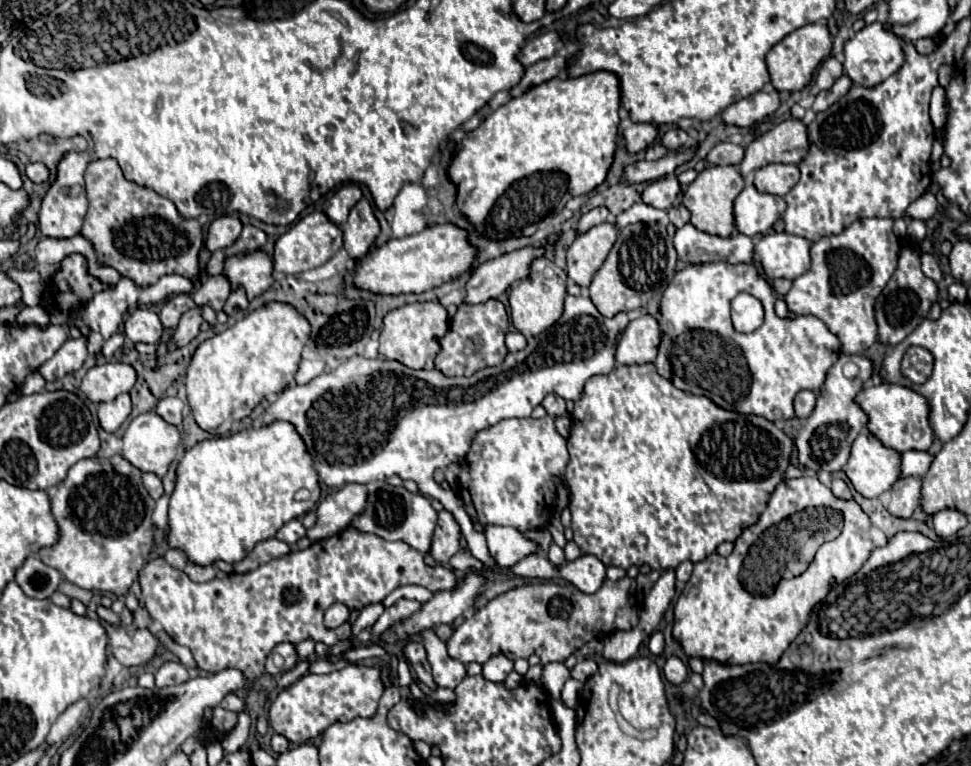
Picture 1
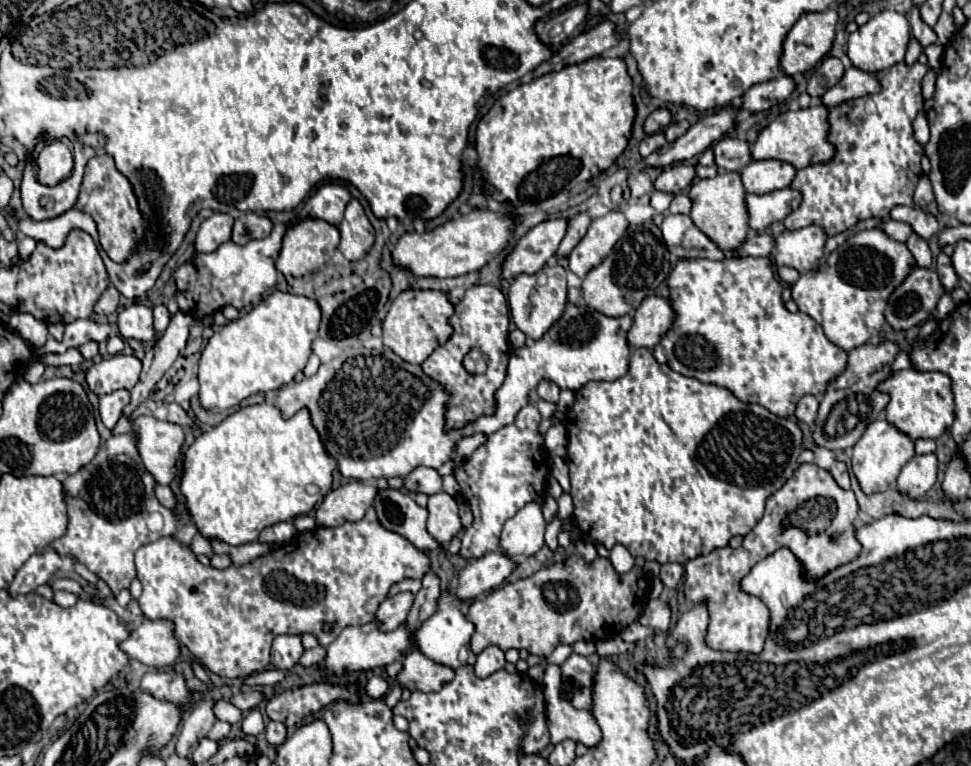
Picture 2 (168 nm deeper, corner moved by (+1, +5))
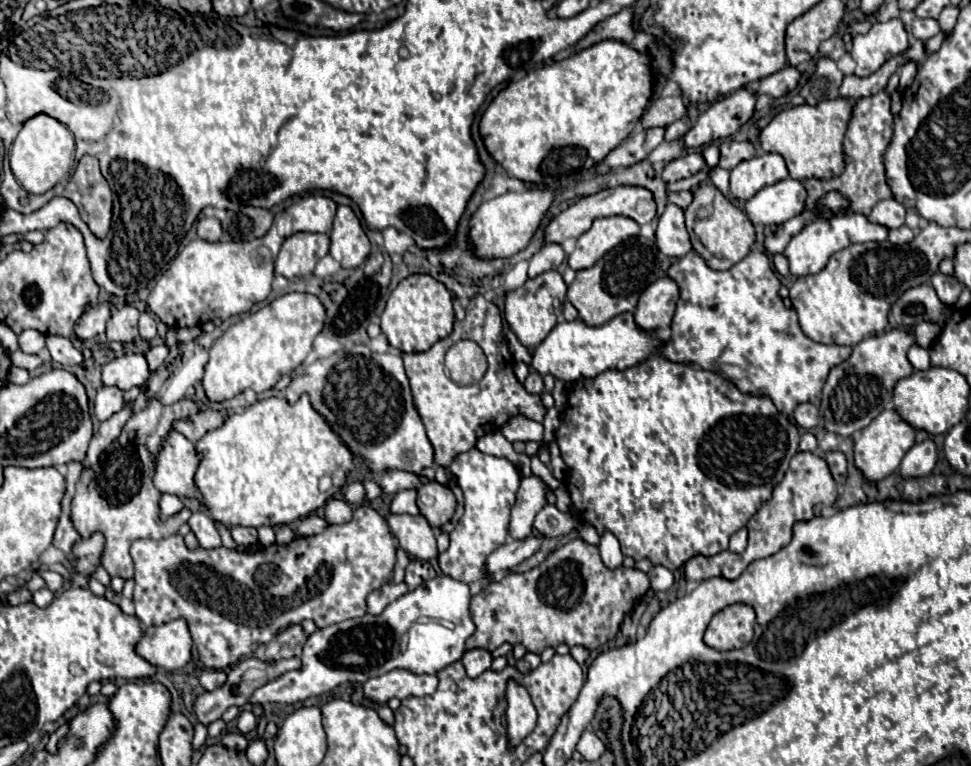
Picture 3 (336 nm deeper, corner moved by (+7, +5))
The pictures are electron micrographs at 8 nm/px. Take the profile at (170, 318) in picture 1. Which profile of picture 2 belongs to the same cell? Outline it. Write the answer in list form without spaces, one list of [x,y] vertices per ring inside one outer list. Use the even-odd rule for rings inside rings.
[[[156,305],[152,311],[154,311],[154,329],[156,329],[156,333],[160,335],[160,333],[164,333],[164,329],[168,327],[170,315],[168,315],[168,309],[166,309],[164,305]]]

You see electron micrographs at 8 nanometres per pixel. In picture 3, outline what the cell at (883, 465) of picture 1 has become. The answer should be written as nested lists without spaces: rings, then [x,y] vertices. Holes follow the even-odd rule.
[[[884,411],[854,439],[854,465],[864,473],[864,477],[868,477],[868,481],[880,481],[880,477],[888,477],[888,473],[898,471],[904,453],[912,445],[914,429],[896,411]]]

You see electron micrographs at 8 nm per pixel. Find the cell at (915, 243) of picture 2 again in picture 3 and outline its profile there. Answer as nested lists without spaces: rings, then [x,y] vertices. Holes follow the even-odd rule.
[[[902,225],[902,227],[898,227],[898,229],[892,229],[892,231],[890,231],[888,241],[892,241],[894,245],[904,245],[904,243],[912,241],[912,237],[914,237],[912,229],[910,229],[910,227],[906,227],[906,225]]]

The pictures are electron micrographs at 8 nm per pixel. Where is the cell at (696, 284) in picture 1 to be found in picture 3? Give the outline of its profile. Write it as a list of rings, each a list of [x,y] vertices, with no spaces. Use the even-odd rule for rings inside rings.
[[[752,249],[740,263],[736,263],[728,271],[710,269],[696,251],[690,251],[686,257],[670,265],[668,277],[672,277],[678,283],[680,299],[676,315],[672,319],[672,337],[666,345],[660,347],[660,353],[674,363],[696,365],[716,373],[718,373],[718,363],[740,367],[744,371],[744,377],[736,381],[738,389],[748,395],[770,397],[776,409],[784,415],[792,415],[798,403],[808,401],[818,405],[830,369],[844,363],[852,353],[852,347],[842,347],[842,345],[828,347],[808,339],[802,333],[796,311],[786,309],[782,297],[778,295],[780,281],[772,271],[768,255],[758,249]]]

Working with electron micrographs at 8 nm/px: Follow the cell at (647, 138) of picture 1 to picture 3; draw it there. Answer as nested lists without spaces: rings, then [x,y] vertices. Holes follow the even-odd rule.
[[[680,97],[656,99],[646,109],[646,113],[642,117],[642,125],[644,125],[644,129],[650,129],[650,127],[666,127],[672,121],[678,121],[684,113],[686,113],[686,107],[684,107],[684,103],[682,103]]]

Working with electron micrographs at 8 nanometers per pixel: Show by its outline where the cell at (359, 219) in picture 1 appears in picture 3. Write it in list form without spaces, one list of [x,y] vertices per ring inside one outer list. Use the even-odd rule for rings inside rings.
[[[340,205],[330,235],[330,255],[346,269],[358,267],[370,253],[370,241],[348,205]]]

